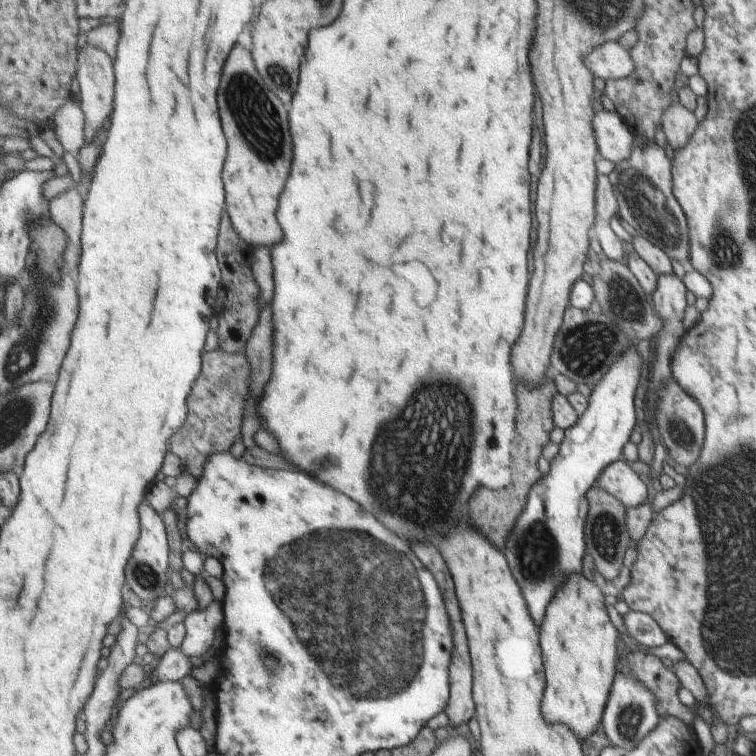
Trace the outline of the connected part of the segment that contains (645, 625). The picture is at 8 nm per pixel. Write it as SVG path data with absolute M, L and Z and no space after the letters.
M629 609L621 617L626 634L645 648L657 648L669 640L658 623L646 612Z

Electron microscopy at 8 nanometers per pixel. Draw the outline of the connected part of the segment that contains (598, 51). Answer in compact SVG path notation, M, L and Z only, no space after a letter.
M607 41L593 47L593 50L584 54L581 62L594 77L605 81L607 79L623 79L631 74L635 66L628 50L624 50L615 41Z

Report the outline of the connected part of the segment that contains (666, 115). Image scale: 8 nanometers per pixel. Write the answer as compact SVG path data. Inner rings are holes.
M670 102L664 108L660 120L666 142L673 150L682 147L687 142L697 123L693 113L679 102Z

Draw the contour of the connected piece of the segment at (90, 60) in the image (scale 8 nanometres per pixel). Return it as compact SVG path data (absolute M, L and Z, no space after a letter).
M85 43L79 54L78 84L81 105L86 114L86 144L97 138L97 130L113 112L113 60L102 48Z

